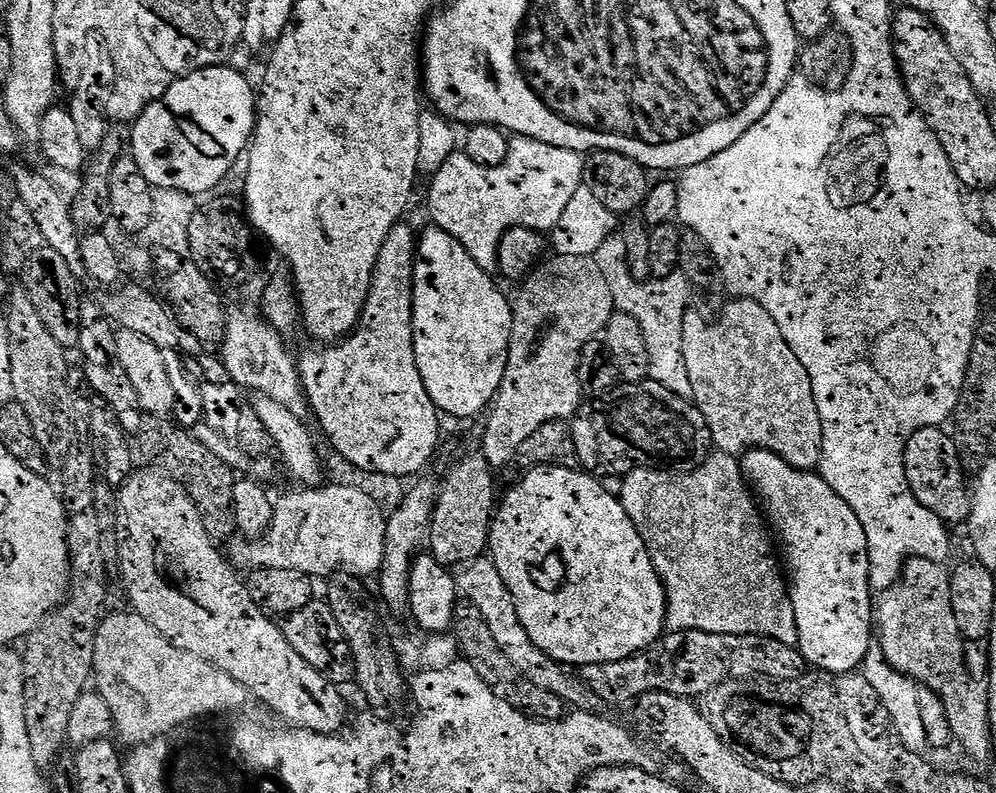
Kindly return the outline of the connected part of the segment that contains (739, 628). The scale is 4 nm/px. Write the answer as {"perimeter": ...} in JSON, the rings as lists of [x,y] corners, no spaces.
{"perimeter":[[[716,450],[693,472],[639,468],[623,477],[621,484],[624,485],[618,488],[620,505],[630,514],[638,534],[642,534],[642,542],[668,594],[668,632],[702,630],[706,634],[765,636],[796,645],[798,622],[794,622],[786,576],[765,517],[744,480],[737,457]]]}

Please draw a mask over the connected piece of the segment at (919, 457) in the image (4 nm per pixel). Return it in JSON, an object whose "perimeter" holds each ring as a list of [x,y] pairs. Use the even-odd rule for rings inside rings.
{"perimeter":[[[933,426],[918,430],[904,446],[904,473],[908,479],[914,498],[926,510],[932,510],[948,526],[963,525],[971,514],[972,497],[969,489],[964,489],[965,469],[951,435],[943,427]]]}

